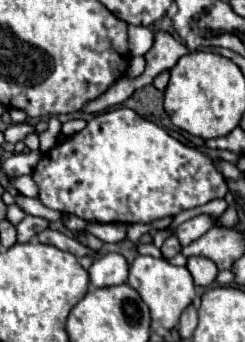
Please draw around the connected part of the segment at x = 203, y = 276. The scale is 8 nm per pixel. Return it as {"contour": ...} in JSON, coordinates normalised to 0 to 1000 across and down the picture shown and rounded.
{"contour":[[[771,754],[763,760],[763,784],[796,819],[804,836],[853,836],[861,825],[878,825],[886,813],[886,778],[869,760],[845,760],[845,754]]]}

